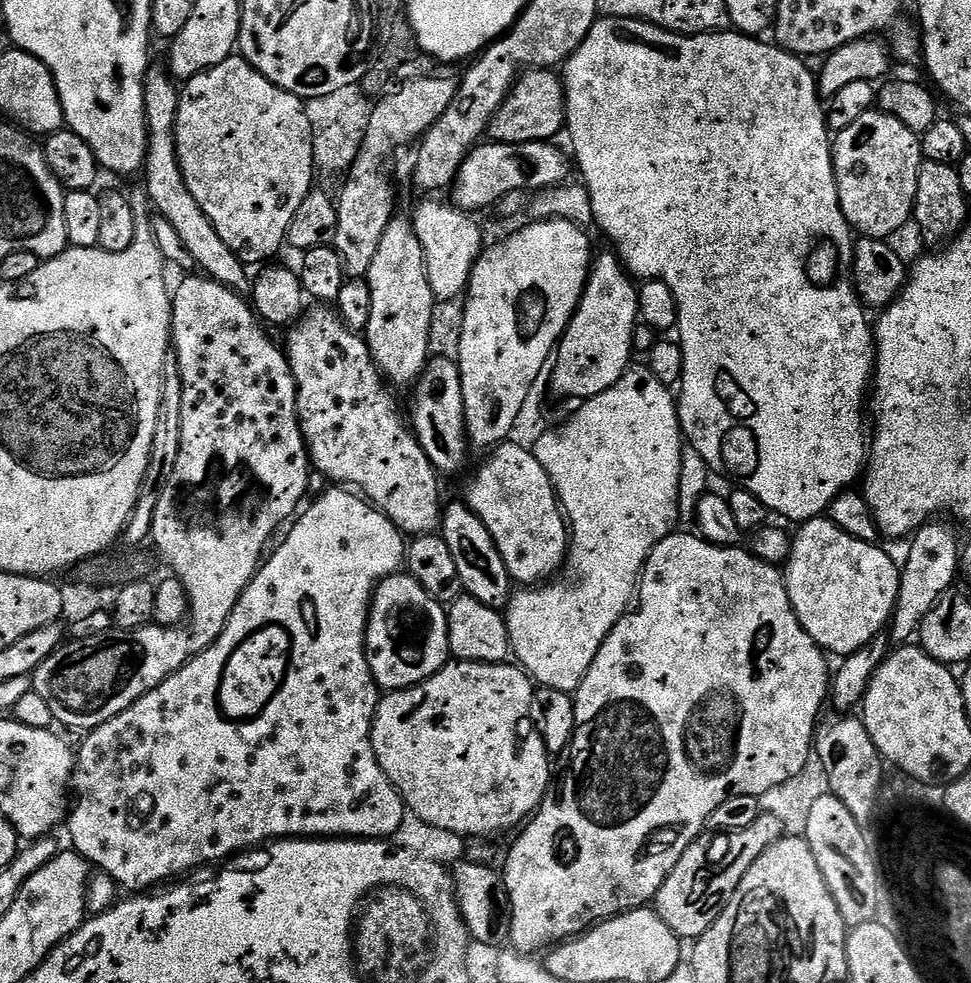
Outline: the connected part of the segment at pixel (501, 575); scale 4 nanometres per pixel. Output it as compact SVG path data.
M467 503L452 504L442 512L442 535L446 546L450 546L450 554L454 554L454 566L458 566L461 589L473 596L478 602L497 610L508 607L508 601L514 592L514 581L506 570L506 562L502 562L502 554L498 554L498 546L494 546L494 538L490 538L490 530L474 514Z

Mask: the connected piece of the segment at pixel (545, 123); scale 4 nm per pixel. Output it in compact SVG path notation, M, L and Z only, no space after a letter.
M530 68L517 75L511 92L493 116L487 135L497 144L525 144L539 140L552 142L565 128L563 79L551 68Z

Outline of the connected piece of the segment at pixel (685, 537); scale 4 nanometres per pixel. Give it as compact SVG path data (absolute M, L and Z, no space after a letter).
M673 531L654 546L640 573L638 599L634 607L624 613L614 630L610 630L594 662L586 669L583 682L576 687L574 714L577 726L566 752L568 765L564 768L564 777L560 785L558 780L554 791L545 796L531 819L523 825L524 833L513 842L508 861L502 867L512 913L510 944L517 953L536 952L539 948L547 949L553 942L570 941L601 921L651 905L674 866L678 866L678 858L682 858L685 850L702 835L708 816L714 814L726 798L738 794L762 797L771 787L782 787L806 766L807 759L814 752L814 737L821 719L820 707L830 696L829 657L801 626L788 597L784 572L777 565L759 560L747 547L720 547L699 534L691 536L680 531Z

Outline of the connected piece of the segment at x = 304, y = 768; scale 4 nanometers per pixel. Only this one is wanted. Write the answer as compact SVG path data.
M332 486L329 492L322 493L306 508L287 529L288 537L280 545L277 543L267 559L256 569L256 575L238 598L220 637L205 652L198 654L188 664L183 664L174 675L167 676L154 690L122 710L122 714L91 729L80 748L78 744L74 756L74 803L66 820L66 829L72 835L71 847L89 865L96 867L97 864L96 868L115 880L121 889L129 888L129 893L140 894L155 889L152 888L155 884L160 884L171 876L180 876L184 870L196 868L210 860L226 860L274 840L384 840L395 837L402 825L406 813L404 800L390 778L386 778L372 745L372 722L376 719L378 689L366 658L364 635L368 629L368 610L372 606L372 596L376 593L377 586L384 577L397 575L405 563L406 536L386 513L344 486Z

